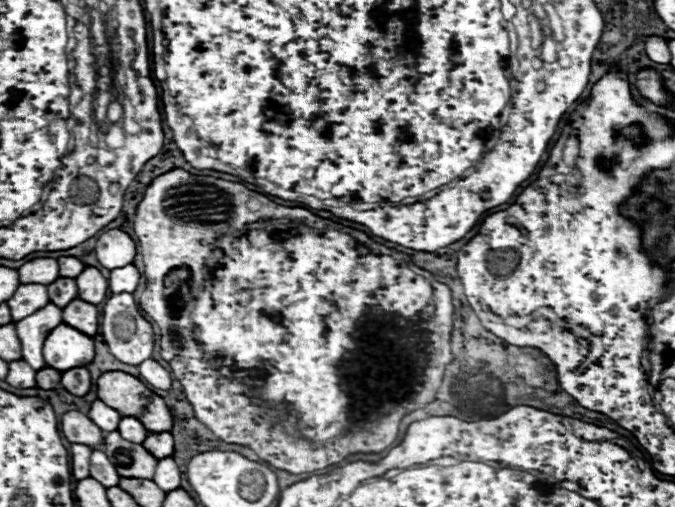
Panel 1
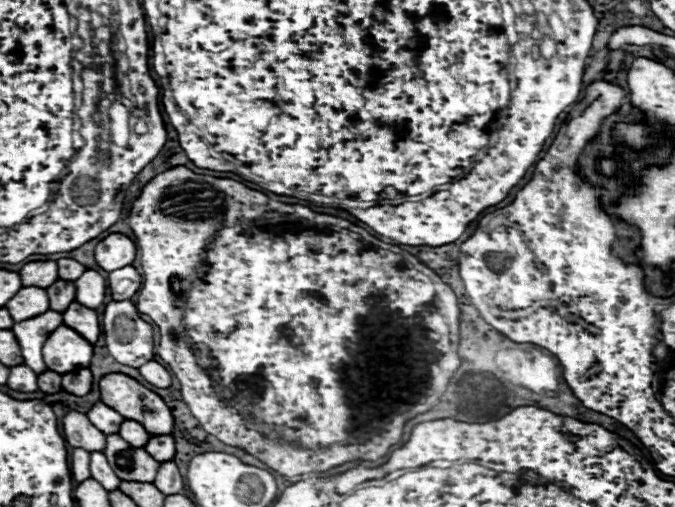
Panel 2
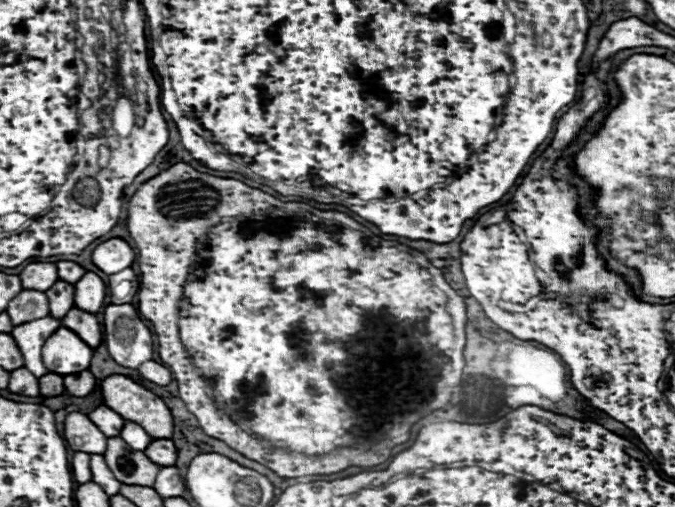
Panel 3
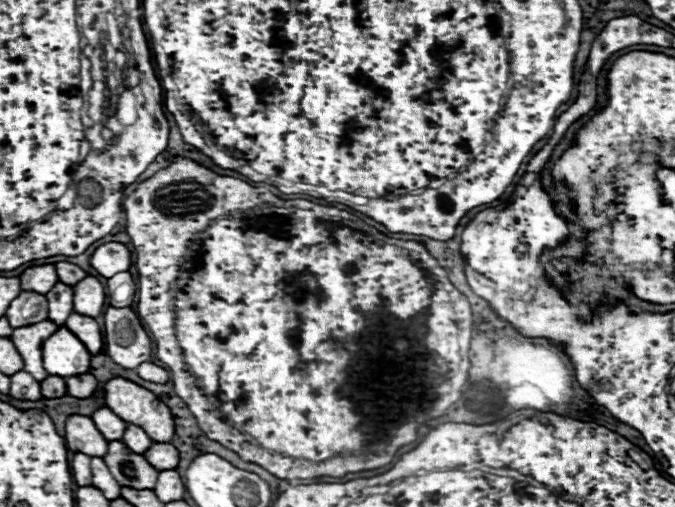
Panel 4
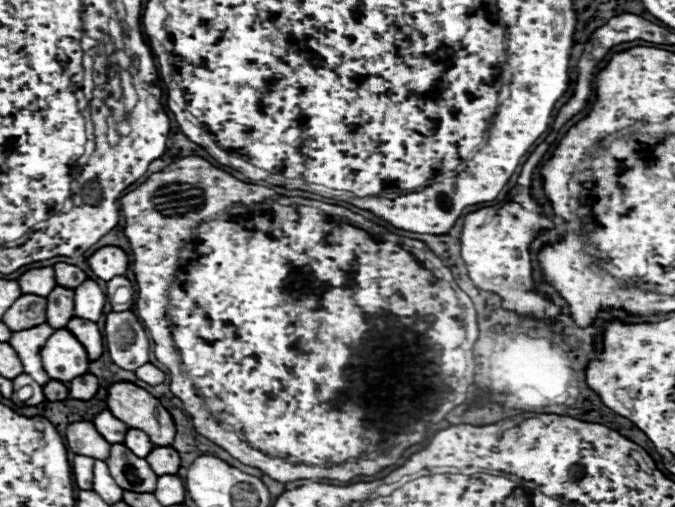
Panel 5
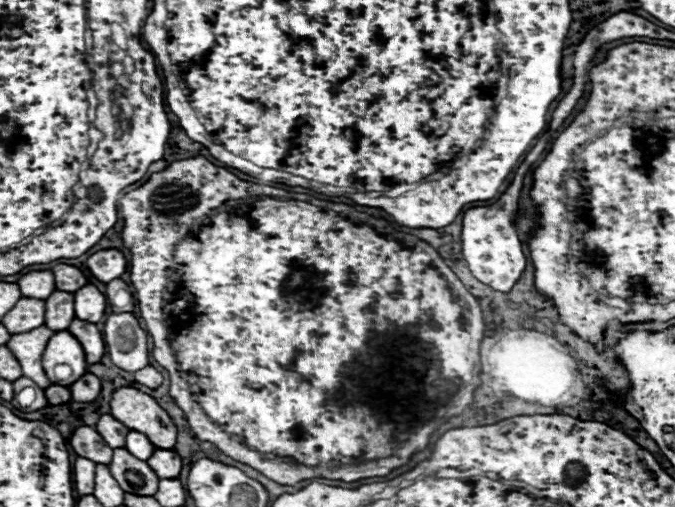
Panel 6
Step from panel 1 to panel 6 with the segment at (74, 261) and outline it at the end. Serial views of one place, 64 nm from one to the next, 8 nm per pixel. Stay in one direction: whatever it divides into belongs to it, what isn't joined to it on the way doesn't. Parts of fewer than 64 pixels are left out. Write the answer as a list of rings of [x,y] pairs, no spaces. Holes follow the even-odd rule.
[[[58,264],[52,268],[54,272],[54,282],[56,282],[56,290],[64,290],[64,292],[76,292],[78,288],[82,288],[88,280],[84,276],[82,270],[78,270],[76,266],[68,266],[68,264]]]

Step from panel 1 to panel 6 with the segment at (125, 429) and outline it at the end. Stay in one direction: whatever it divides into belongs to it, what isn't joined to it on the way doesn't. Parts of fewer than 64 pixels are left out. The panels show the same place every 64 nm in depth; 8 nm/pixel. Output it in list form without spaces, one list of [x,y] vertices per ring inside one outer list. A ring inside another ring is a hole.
[[[130,430],[126,436],[126,446],[124,446],[130,454],[134,454],[138,460],[148,460],[152,456],[152,452],[156,450],[156,446],[140,432]]]

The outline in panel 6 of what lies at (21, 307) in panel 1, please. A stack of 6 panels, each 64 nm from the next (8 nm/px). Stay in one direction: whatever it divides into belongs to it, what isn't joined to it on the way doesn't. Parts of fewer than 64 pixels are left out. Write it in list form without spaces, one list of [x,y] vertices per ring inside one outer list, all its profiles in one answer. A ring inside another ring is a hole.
[[[22,296],[18,300],[18,304],[14,306],[14,310],[10,310],[10,314],[6,314],[2,324],[6,326],[6,330],[10,334],[28,332],[28,330],[42,326],[44,324],[44,300]]]

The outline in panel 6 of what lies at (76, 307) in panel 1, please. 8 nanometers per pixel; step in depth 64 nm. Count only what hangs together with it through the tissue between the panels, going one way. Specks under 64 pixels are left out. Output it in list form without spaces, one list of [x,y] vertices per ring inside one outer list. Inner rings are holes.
[[[74,318],[74,322],[70,322],[68,326],[68,332],[74,334],[76,340],[82,344],[88,364],[96,364],[104,356],[104,340],[96,324],[80,322],[78,318]]]

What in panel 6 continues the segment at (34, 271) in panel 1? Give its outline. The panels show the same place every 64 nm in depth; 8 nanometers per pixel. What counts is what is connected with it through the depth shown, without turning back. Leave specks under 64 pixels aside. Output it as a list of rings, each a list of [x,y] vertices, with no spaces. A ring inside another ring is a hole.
[[[36,270],[36,272],[28,272],[18,280],[20,292],[26,298],[38,298],[38,300],[46,300],[54,290],[54,274],[52,270]]]

